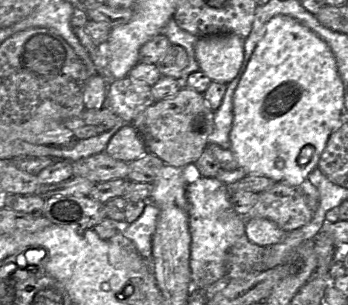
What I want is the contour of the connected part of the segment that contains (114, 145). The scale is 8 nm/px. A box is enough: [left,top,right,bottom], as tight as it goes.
[104,124,148,163]

